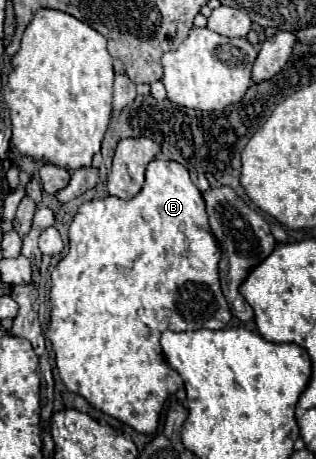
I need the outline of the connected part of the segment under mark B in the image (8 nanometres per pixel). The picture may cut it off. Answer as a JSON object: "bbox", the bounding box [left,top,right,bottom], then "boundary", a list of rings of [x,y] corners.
{"bbox":[47,159,231,433],"boundary":[[[153,159],[147,165],[145,185],[143,185],[141,193],[135,195],[129,201],[123,201],[119,197],[105,197],[105,199],[93,199],[89,203],[83,203],[79,207],[79,213],[75,215],[71,227],[69,227],[69,255],[65,255],[51,273],[51,279],[53,279],[49,294],[51,319],[47,335],[53,343],[55,363],[57,363],[57,371],[61,375],[63,385],[69,391],[85,397],[95,409],[123,421],[125,425],[133,427],[135,431],[155,433],[157,427],[159,427],[161,411],[163,411],[167,397],[175,395],[183,387],[183,379],[179,377],[179,373],[175,369],[169,367],[163,353],[161,353],[159,342],[161,333],[167,331],[167,329],[169,331],[197,331],[201,327],[221,329],[221,327],[227,327],[227,323],[231,321],[231,311],[229,311],[229,305],[227,305],[227,301],[221,293],[221,285],[219,285],[219,259],[221,259],[221,251],[219,251],[219,245],[217,245],[217,241],[215,241],[215,237],[209,229],[203,195],[195,187],[195,183],[191,181],[189,171],[185,167],[181,167],[181,163],[177,163],[177,161]]]}

